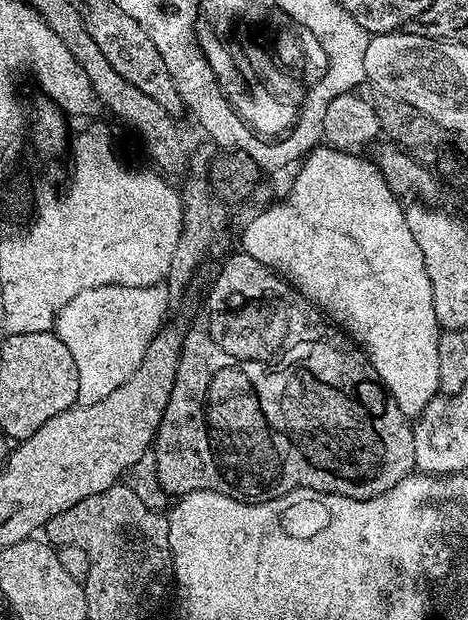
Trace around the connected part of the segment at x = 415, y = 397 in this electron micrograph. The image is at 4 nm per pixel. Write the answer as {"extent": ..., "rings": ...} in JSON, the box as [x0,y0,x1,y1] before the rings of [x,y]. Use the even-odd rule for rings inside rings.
{"extent":[241,145,441,417],"rings":[[[318,145],[305,156],[303,162],[296,168],[297,176],[289,187],[282,203],[273,203],[266,211],[261,211],[245,227],[241,235],[244,254],[255,257],[263,265],[267,265],[273,272],[287,282],[293,284],[330,323],[341,328],[371,361],[375,373],[379,373],[381,383],[395,397],[395,405],[403,409],[403,413],[410,417],[421,414],[421,410],[430,403],[441,391],[439,385],[439,341],[441,331],[435,317],[435,301],[431,297],[431,281],[427,277],[427,269],[423,265],[423,253],[419,245],[415,245],[415,237],[411,237],[411,229],[407,229],[407,217],[402,200],[393,194],[387,185],[381,170],[377,168],[372,158],[364,159],[364,154],[352,151],[339,151],[336,147]]]}

